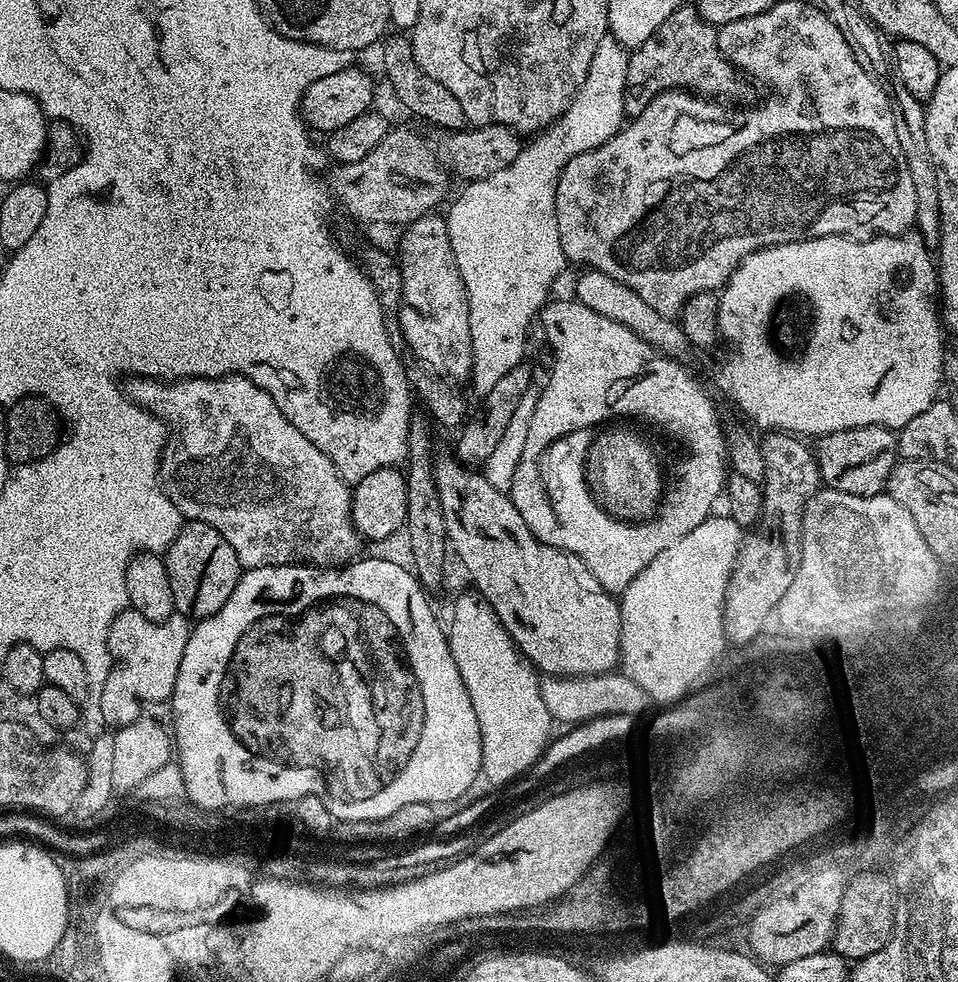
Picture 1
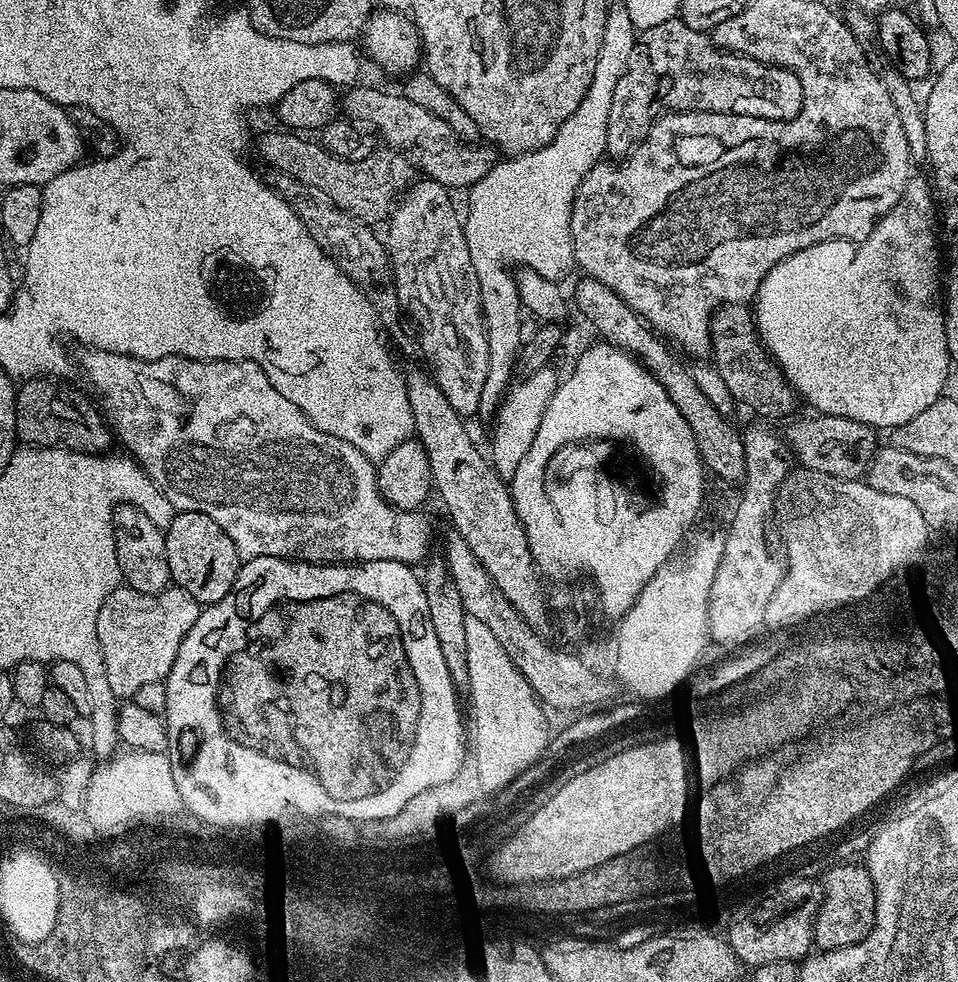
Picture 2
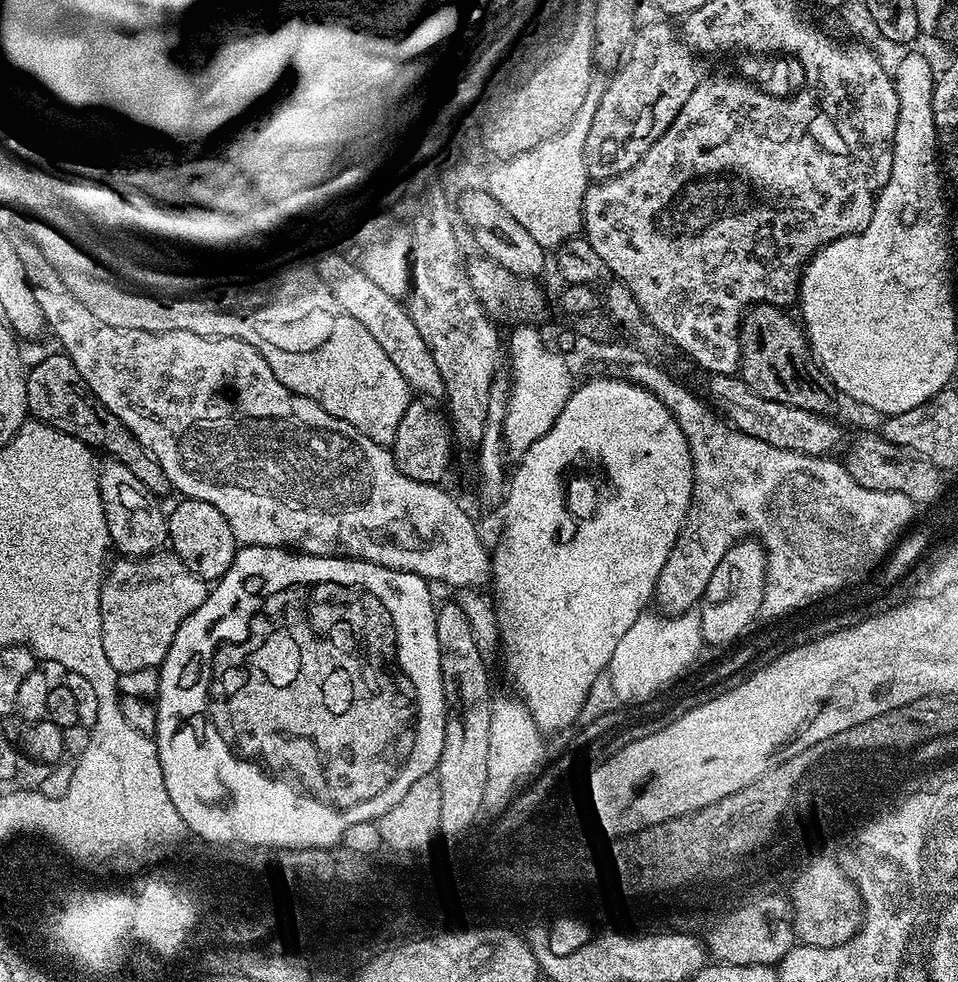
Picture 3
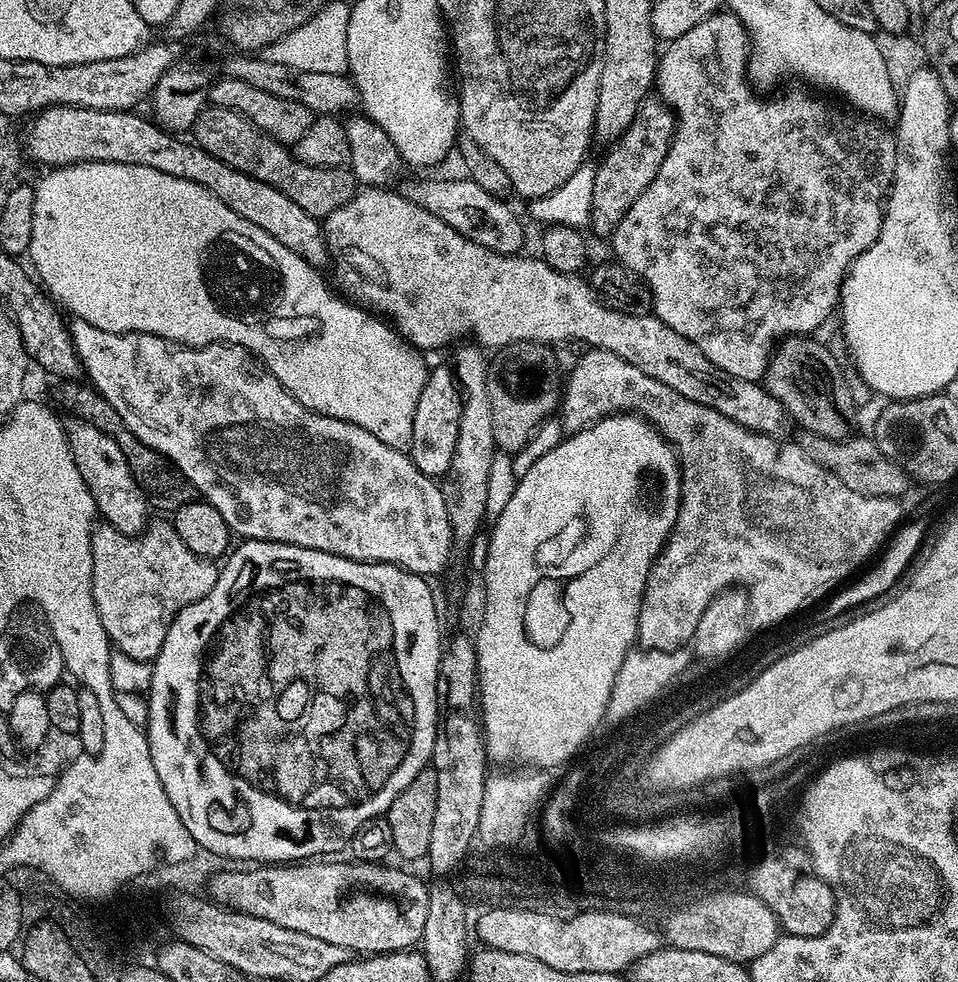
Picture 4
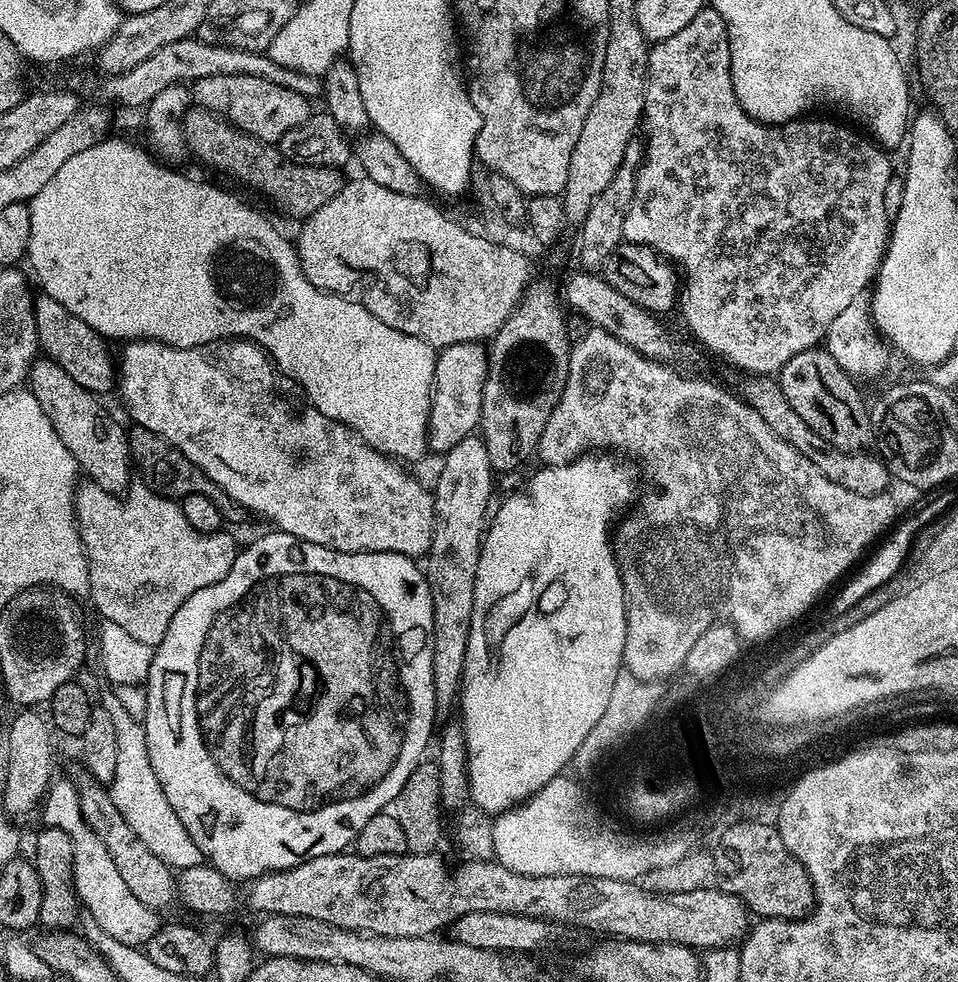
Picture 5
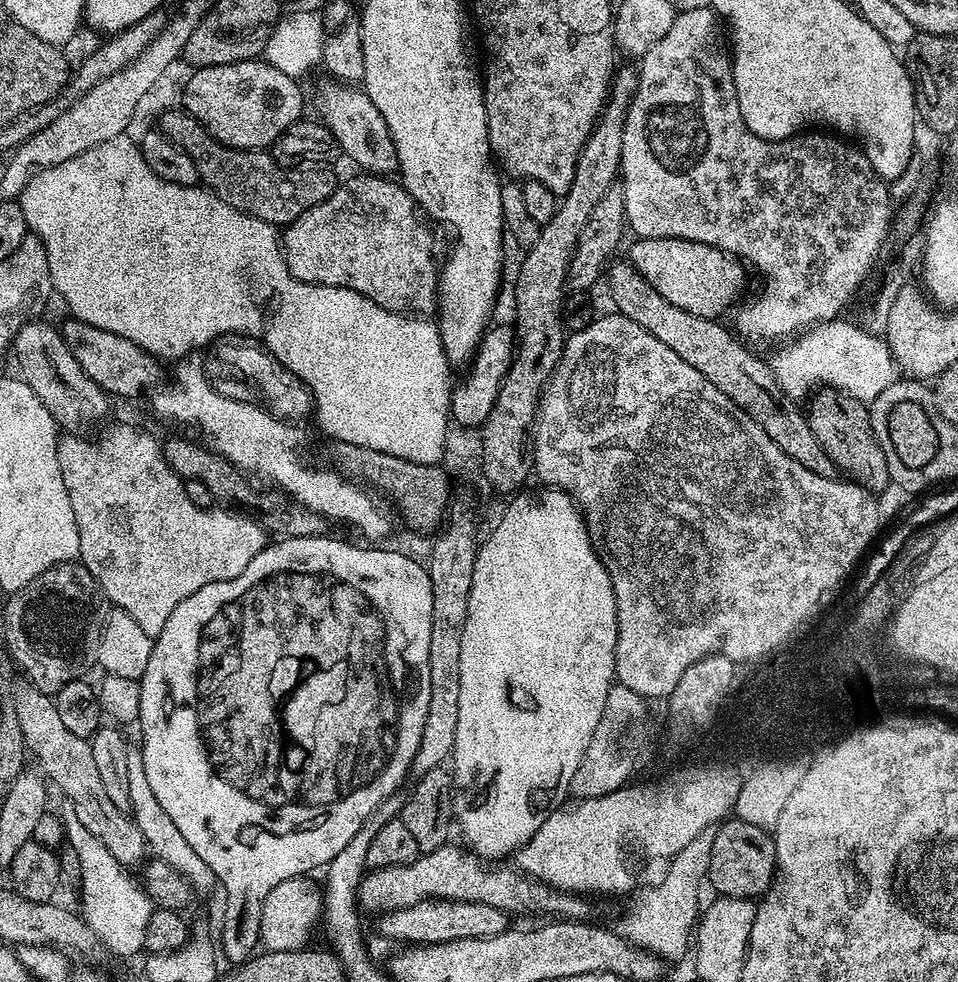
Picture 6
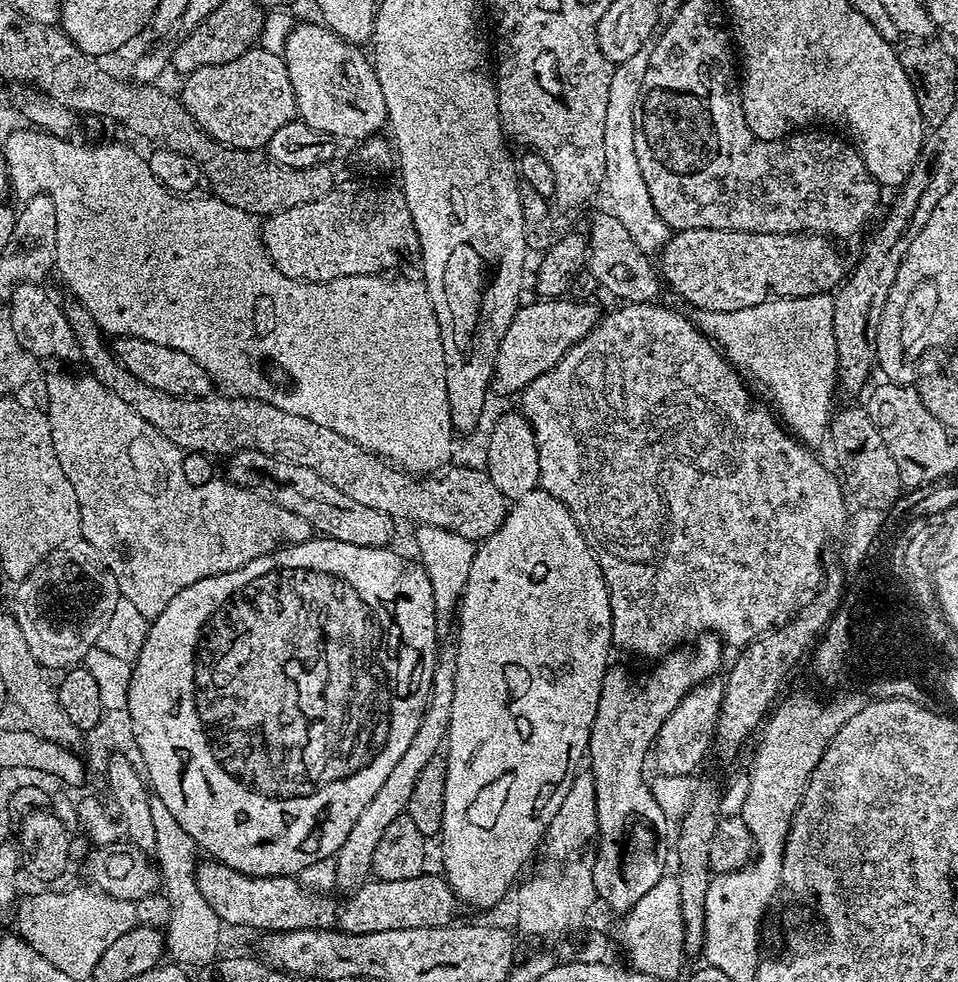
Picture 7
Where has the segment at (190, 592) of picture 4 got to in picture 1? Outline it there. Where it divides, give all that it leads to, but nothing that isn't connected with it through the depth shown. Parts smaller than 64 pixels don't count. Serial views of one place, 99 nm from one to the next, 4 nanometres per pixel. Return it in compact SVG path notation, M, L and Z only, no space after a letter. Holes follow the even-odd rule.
M130 606L116 615L108 631L112 669L100 699L102 718L109 729L122 728L141 719L149 704L171 701L178 666L182 666L182 654L186 654L189 631L188 617L179 614L173 614L160 624L150 622L150 618L142 618L142 614Z

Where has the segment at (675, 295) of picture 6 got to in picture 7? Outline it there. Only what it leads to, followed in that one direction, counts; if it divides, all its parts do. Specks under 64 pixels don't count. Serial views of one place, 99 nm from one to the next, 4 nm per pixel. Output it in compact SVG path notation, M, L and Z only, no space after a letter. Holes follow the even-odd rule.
M679 230L669 235L667 244L658 253L658 272L663 283L668 284L688 304L693 304L693 309L701 312L734 312L746 310L752 306L762 306L764 302L771 300L789 300L799 296L823 296L839 289L846 279L846 268L840 252L835 248L837 245L831 239L815 234L789 234L787 236L774 236L772 234L754 234L753 232L727 232L726 230Z

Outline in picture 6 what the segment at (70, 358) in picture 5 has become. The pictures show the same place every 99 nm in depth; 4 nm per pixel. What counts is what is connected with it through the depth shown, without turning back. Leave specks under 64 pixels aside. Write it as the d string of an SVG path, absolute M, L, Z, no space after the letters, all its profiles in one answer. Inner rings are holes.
M75 318L61 323L59 330L66 346L70 348L70 354L74 354L74 362L78 362L84 373L109 397L136 396L139 392L147 393L155 389L161 383L161 361L130 342L130 338L110 334L110 330L98 330L98 326L90 326Z

